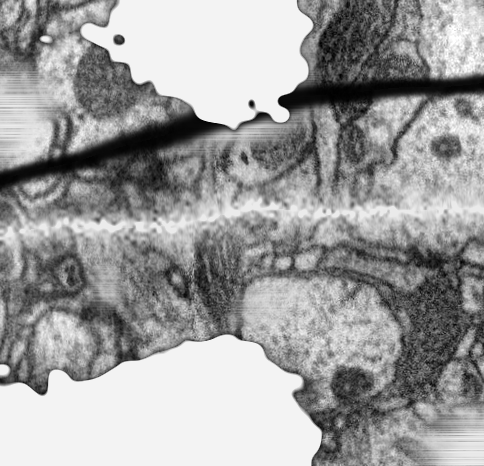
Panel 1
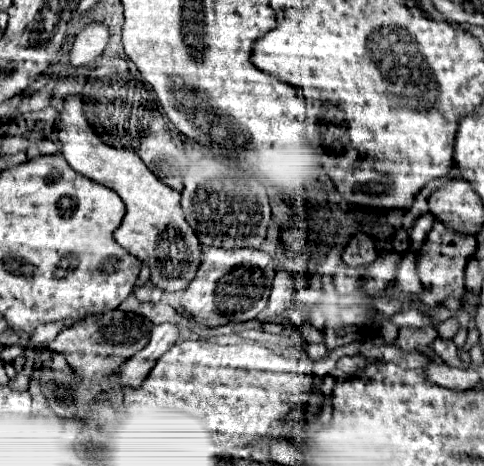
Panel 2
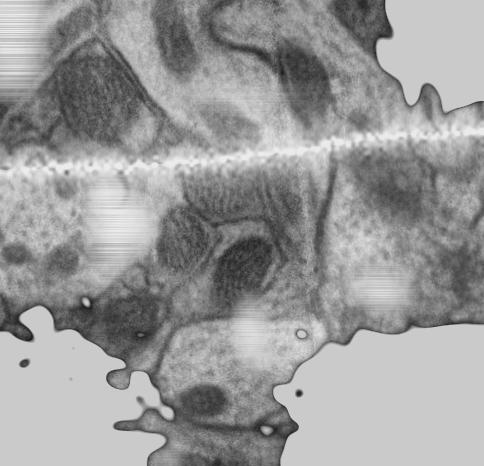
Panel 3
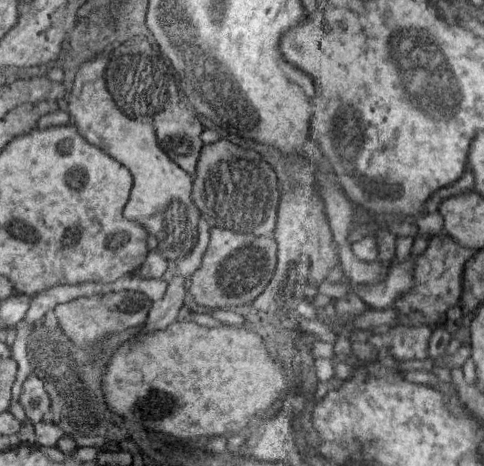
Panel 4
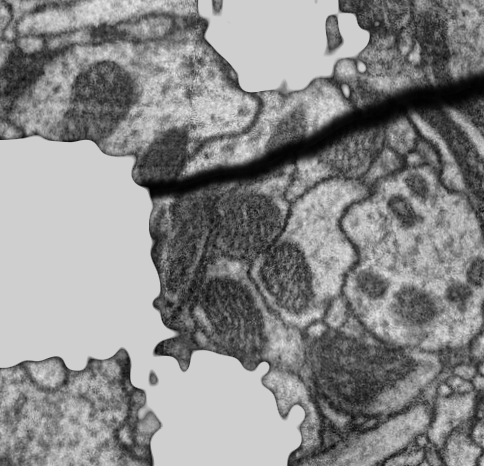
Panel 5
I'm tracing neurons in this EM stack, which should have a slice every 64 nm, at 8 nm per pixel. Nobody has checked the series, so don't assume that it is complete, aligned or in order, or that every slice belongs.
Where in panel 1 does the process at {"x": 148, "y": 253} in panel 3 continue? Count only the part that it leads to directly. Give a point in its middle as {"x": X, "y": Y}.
{"x": 462, "y": 45}

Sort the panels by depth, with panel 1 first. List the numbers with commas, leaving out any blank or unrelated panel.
1, 4, 2, 3, 5

